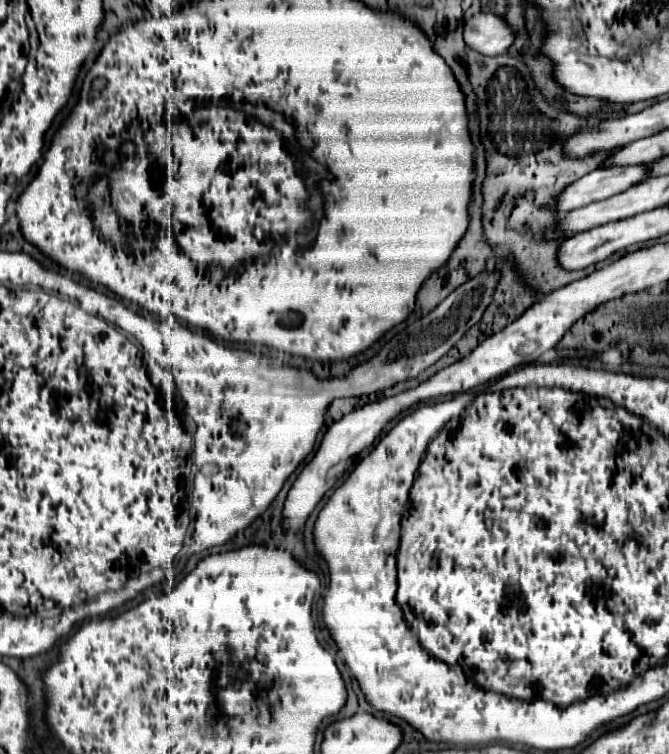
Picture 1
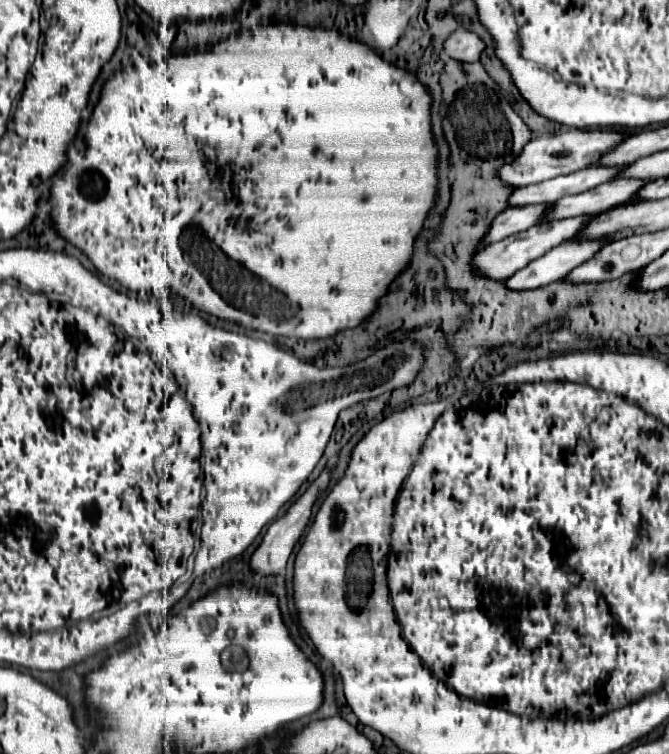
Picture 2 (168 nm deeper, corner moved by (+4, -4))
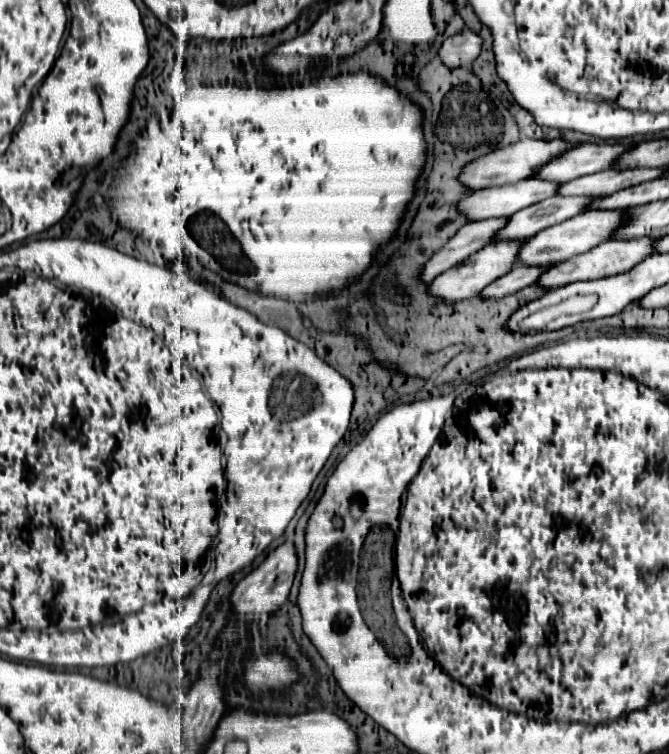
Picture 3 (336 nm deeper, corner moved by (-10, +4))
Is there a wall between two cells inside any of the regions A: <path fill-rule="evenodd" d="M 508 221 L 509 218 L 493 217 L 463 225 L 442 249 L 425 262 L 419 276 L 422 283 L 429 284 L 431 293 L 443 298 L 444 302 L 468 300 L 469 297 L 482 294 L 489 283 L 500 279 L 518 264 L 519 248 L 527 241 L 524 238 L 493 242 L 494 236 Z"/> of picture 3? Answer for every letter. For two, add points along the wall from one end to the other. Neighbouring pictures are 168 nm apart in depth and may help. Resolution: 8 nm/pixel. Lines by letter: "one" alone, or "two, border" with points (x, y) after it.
A: two, border (493, 242), (486, 244), (457, 264), (447, 268), (430, 284)

